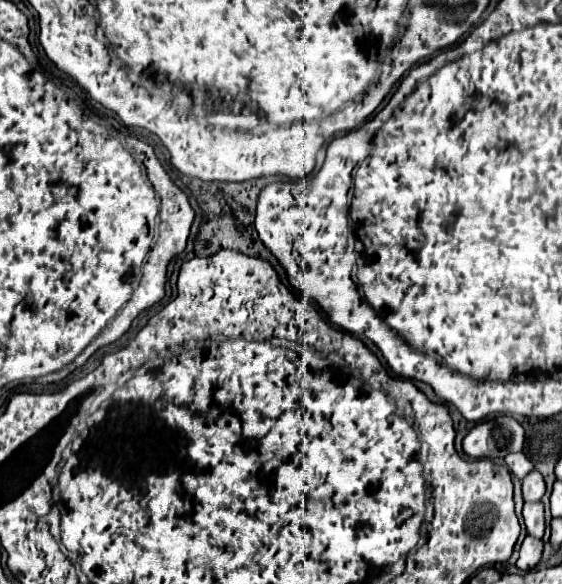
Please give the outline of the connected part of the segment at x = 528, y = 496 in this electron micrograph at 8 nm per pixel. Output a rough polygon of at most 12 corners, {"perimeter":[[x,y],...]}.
{"perimeter":[[539,471],[523,479],[523,499],[537,503],[545,495]]}

